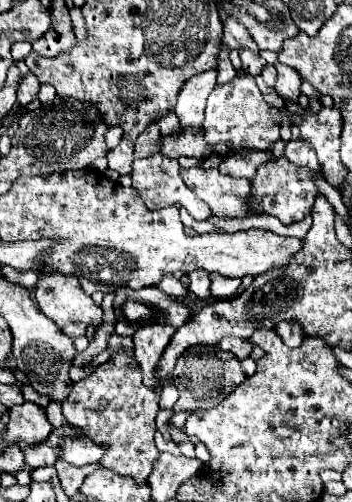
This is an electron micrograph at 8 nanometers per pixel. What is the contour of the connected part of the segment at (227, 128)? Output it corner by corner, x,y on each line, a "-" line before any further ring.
235,77
225,85
217,85
209,95
201,135
207,145
227,143
227,153
237,155
241,151
271,149
279,139
279,127
269,115
269,105
263,101
253,77

